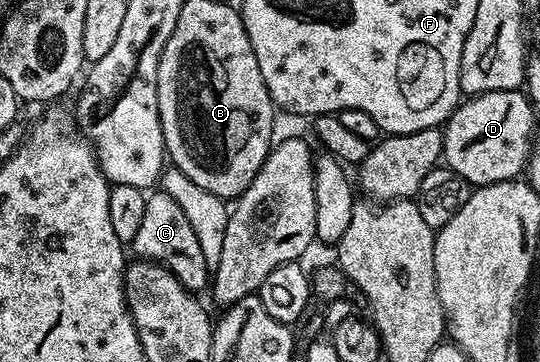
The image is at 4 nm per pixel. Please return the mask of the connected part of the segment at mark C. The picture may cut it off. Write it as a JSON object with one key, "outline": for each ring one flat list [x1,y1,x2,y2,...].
{"outline":[[154,190,145,200,143,209,143,225,139,225,139,233,135,233,131,247,138,251,140,258,145,261,159,261,162,267,184,285,188,291,201,293,201,290,208,288,211,283,211,268,207,265,207,257,203,257,203,249,199,249,199,237,195,237,195,229,191,229,191,221,187,221,187,213,167,192]]}

